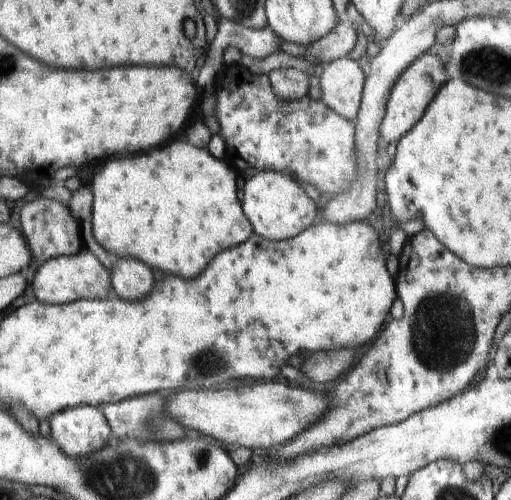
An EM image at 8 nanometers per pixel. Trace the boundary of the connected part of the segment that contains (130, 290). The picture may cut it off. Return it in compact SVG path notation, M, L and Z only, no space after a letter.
M111 254L113 258L112 284L115 286L118 298L125 301L141 301L150 295L154 286L154 276L150 272L150 267L142 261L132 257L118 257Z

